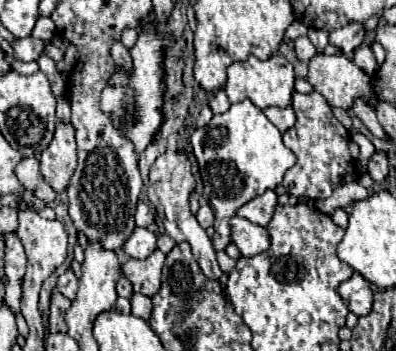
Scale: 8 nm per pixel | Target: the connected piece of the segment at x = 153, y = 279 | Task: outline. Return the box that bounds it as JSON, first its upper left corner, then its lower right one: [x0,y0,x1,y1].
[123,250,165,296]

